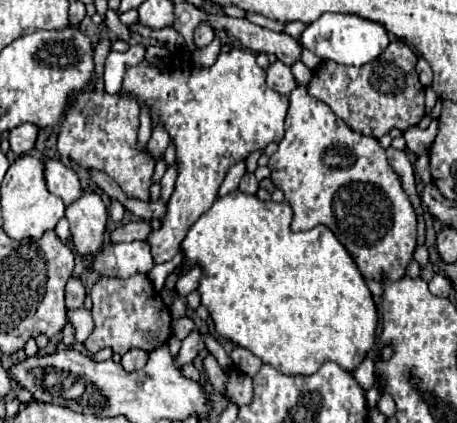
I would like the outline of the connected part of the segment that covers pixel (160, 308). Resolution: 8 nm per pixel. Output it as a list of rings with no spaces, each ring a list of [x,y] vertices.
[[[134,274],[132,278],[100,276],[100,280],[90,290],[90,298],[94,302],[94,332],[88,336],[84,346],[92,354],[104,346],[110,346],[118,354],[126,354],[130,348],[152,350],[154,346],[166,342],[172,334],[170,310],[146,274]]]

